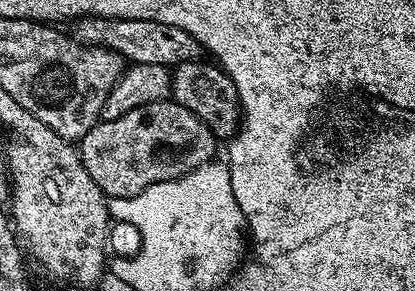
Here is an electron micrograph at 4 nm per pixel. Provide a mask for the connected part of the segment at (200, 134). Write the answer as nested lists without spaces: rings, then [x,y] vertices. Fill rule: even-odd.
[[[169,98],[124,113],[124,117],[102,119],[80,140],[84,169],[98,188],[115,200],[139,195],[145,187],[177,179],[215,158],[216,136],[184,105]]]

